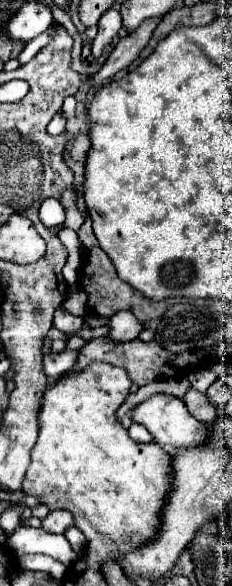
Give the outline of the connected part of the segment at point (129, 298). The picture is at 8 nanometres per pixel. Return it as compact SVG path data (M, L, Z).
M88 213L84 215L84 225L78 229L78 239L80 239L82 247L84 247L84 259L82 259L82 271L80 271L80 287L88 295L88 307L94 313L98 313L102 317L110 317L110 315L114 315L118 311L130 311L130 313L134 313L134 317L140 323L148 323L148 321L158 319L166 311L166 307L172 305L170 299L150 301L150 299L142 297L140 293L132 291L132 287L128 287L124 281L118 279L110 257L100 249L96 237L92 233L92 221L90 221Z

